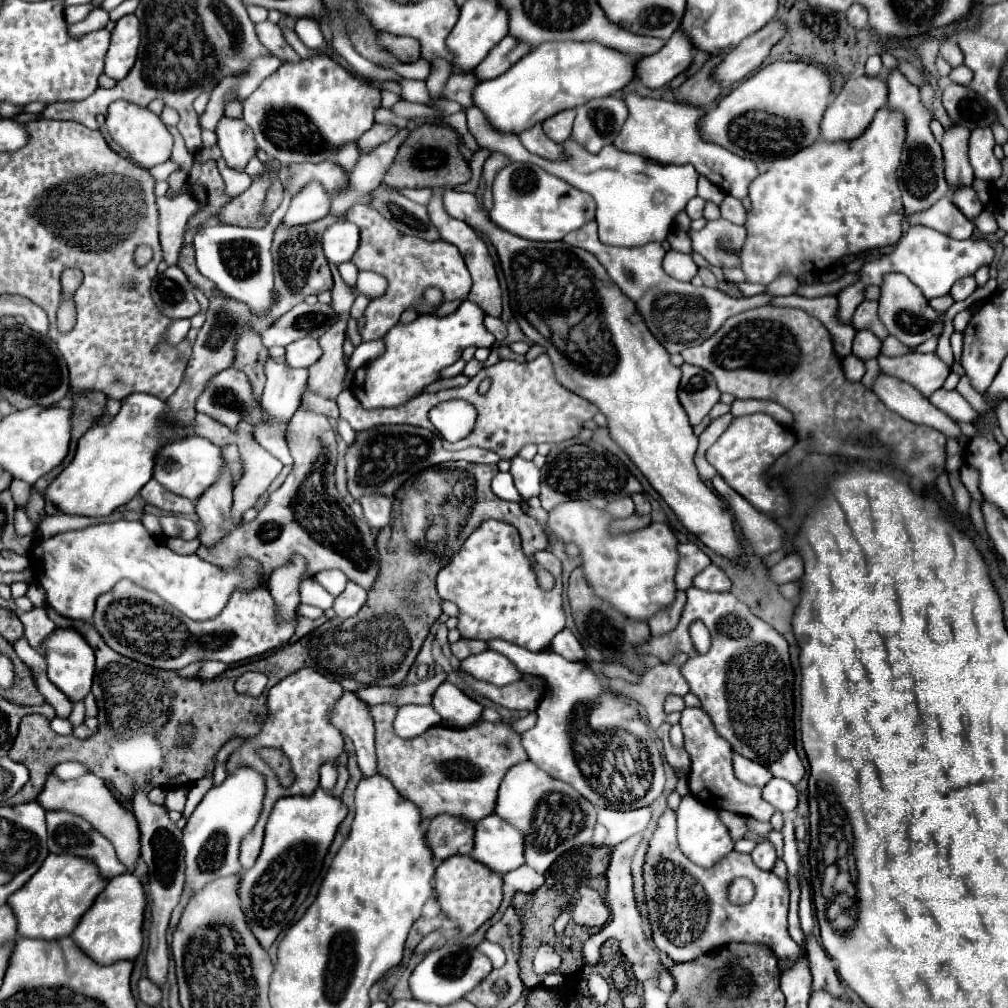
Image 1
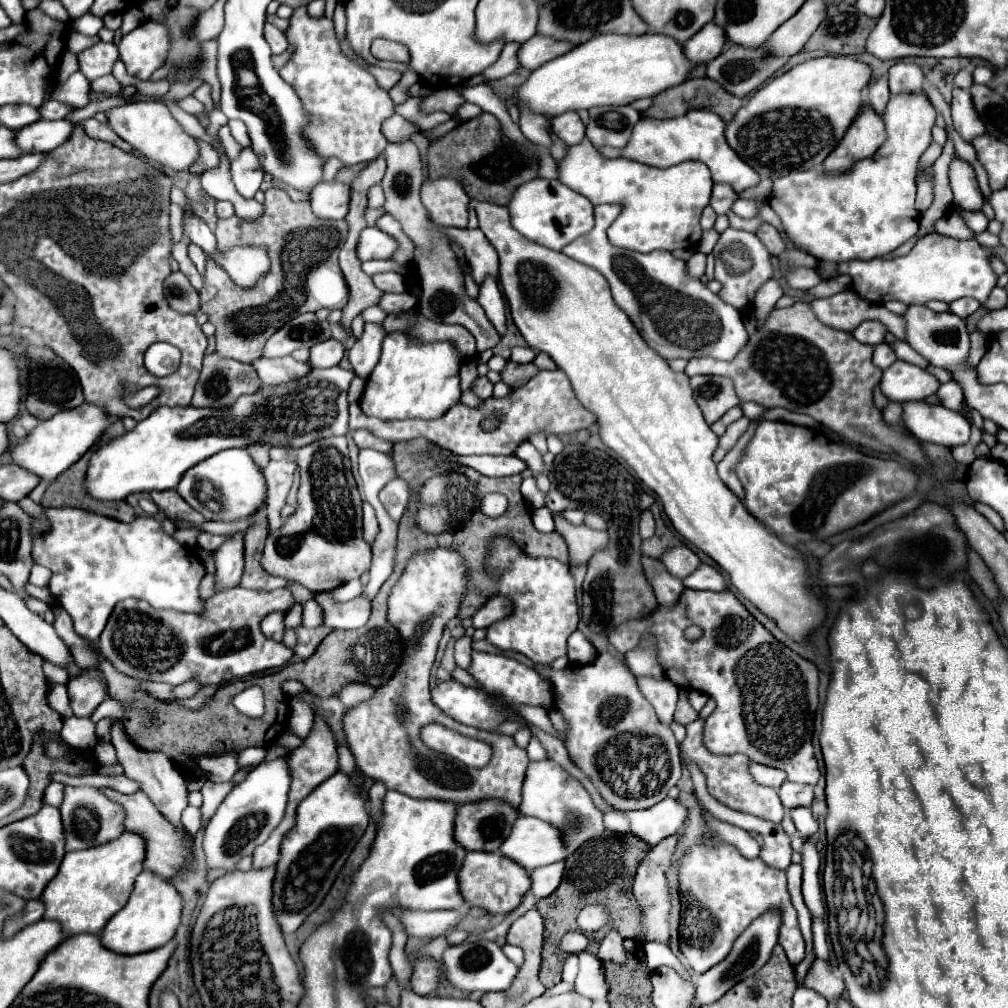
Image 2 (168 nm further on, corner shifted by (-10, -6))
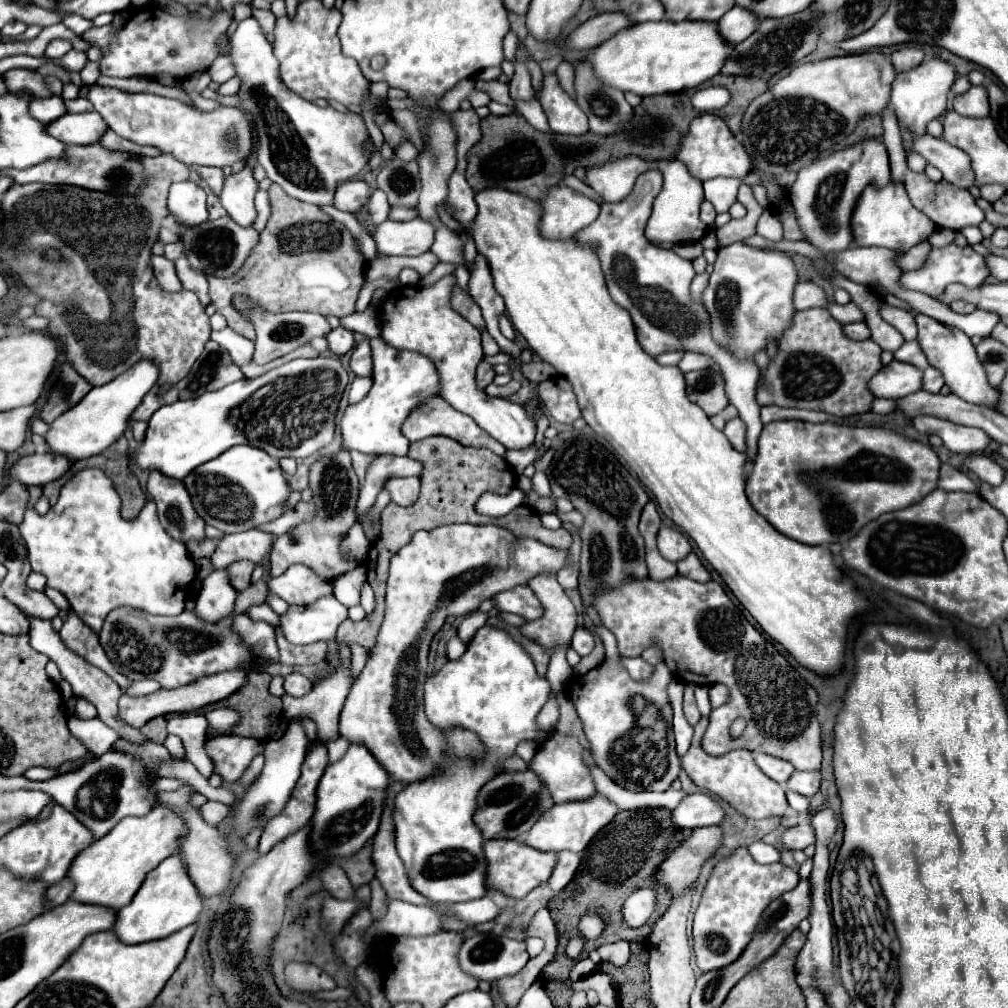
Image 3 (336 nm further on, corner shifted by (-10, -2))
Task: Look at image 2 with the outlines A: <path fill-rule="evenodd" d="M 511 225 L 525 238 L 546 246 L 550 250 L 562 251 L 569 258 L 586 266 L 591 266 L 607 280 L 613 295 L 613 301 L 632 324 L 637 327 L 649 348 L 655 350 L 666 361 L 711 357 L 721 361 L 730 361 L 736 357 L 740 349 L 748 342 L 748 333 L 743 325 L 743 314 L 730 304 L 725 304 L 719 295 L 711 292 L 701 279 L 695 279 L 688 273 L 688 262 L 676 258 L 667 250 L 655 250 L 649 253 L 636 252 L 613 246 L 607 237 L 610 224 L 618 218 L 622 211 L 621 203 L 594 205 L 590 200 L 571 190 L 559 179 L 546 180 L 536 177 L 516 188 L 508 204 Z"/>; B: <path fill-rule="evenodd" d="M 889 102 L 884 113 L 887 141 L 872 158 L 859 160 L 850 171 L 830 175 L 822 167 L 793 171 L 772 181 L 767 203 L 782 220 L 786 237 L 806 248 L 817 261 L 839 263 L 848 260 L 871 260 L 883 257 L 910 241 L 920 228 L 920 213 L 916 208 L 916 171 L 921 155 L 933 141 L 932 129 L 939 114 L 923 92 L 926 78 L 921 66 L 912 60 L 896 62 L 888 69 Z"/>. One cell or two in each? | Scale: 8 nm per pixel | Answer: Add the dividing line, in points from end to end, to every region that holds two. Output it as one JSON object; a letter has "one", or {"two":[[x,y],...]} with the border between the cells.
{"A":{"two":[[594,205],[592,228],[575,237],[562,250]]},"B":{"two":[[922,91],[900,92],[890,95]]}}

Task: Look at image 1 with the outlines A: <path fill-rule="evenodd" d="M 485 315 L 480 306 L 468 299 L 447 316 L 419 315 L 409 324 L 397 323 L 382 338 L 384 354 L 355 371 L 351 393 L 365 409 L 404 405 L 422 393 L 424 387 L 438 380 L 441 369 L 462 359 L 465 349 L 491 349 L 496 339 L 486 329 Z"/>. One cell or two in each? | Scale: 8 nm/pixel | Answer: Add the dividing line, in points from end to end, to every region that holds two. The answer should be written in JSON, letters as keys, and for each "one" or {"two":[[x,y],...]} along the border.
{"A":"one"}

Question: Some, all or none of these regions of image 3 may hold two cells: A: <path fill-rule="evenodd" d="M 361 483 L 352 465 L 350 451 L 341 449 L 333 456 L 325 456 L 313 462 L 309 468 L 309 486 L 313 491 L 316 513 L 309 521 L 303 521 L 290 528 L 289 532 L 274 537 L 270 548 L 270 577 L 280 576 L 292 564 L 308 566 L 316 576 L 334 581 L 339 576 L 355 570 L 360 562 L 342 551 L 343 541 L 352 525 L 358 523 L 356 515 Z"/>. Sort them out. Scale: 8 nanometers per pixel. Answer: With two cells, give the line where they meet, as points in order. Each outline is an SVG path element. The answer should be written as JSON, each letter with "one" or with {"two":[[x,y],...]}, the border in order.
{"A":"one"}

